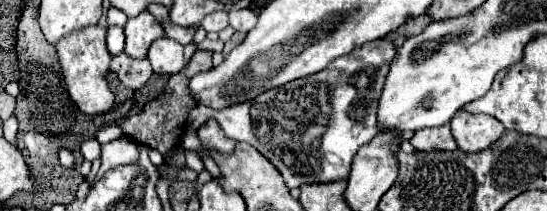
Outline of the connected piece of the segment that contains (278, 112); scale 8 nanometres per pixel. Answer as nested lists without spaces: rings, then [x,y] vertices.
[[[387,38],[367,42],[355,48],[351,54],[335,58],[329,66],[313,76],[305,76],[293,80],[289,84],[277,86],[259,94],[249,102],[241,102],[235,106],[225,106],[223,110],[213,110],[209,107],[198,105],[190,111],[187,119],[187,129],[198,130],[209,118],[214,117],[225,134],[237,142],[247,142],[255,146],[267,160],[275,164],[289,188],[299,188],[301,184],[317,184],[317,182],[335,182],[349,176],[353,156],[357,150],[371,142],[371,138],[379,132],[377,130],[377,108],[379,96],[389,72],[389,62],[395,56],[395,44]]]

